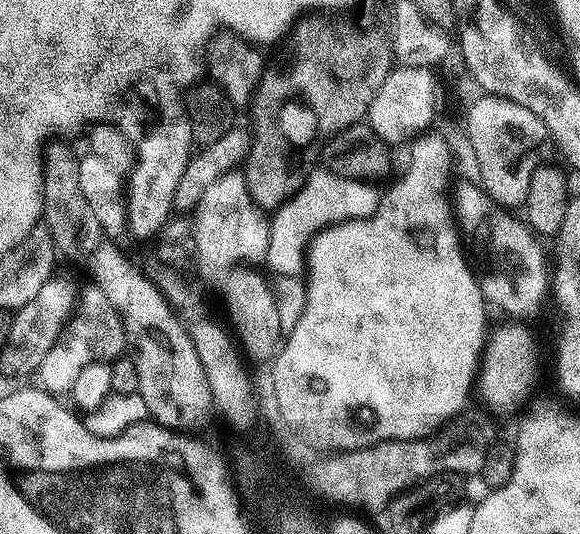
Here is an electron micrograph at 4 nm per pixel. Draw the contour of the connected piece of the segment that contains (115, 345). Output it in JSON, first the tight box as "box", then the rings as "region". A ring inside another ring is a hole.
{"box":[36,297,127,397],"region":[[[101,297],[86,299],[82,303],[82,308],[77,308],[76,314],[62,328],[62,334],[48,349],[44,361],[40,361],[36,372],[37,382],[45,390],[55,397],[62,397],[73,392],[76,385],[76,377],[80,377],[84,365],[92,365],[103,358],[106,350],[111,351],[111,356],[118,357],[127,350],[126,334],[122,328],[122,322],[118,314],[111,309],[109,303]],[[78,313],[78,316],[77,316]],[[42,382],[42,383],[41,383]]]}

